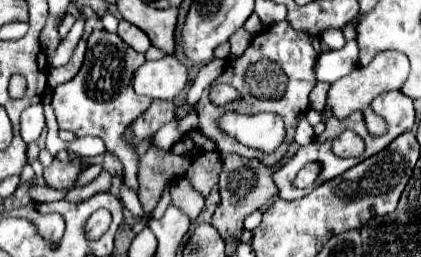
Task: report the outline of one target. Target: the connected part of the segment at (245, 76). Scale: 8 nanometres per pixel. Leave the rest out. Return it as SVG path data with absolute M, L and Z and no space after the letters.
M287 20L283 22L275 22L271 24L271 28L263 30L261 34L255 34L251 40L251 46L245 50L245 54L237 60L231 60L229 66L225 68L225 72L217 78L217 80L225 80L225 84L231 84L233 88L239 88L241 92L241 100L239 102L231 102L225 108L217 108L211 104L209 100L209 92L205 90L197 108L199 108L199 130L209 136L211 140L215 140L217 148L221 152L229 150L229 142L233 142L231 136L223 136L223 134L215 134L209 124L215 124L217 118L225 112L231 110L239 110L239 112L247 112L247 114L255 114L255 112L275 112L285 120L285 144L289 144L293 140L295 134L295 126L297 120L301 116L305 116L305 112L309 110L309 92L315 88L317 78L313 72L313 64L317 60L317 50L313 48L311 40L307 38L307 34L297 32Z

